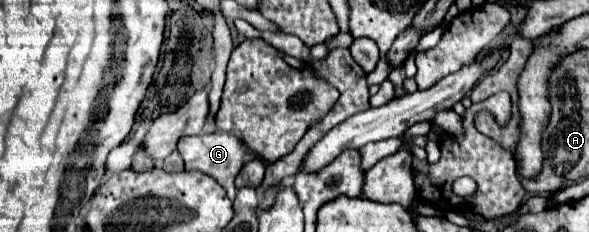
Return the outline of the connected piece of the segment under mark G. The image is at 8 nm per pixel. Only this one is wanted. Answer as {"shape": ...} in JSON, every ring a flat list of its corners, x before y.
{"shape":[[213,132,213,134,203,134,203,136,187,136,187,138,179,140,177,148,185,160,185,170,199,170,207,176,213,176,227,190,227,196,231,200,235,198,235,192,237,192,235,176,247,162,247,154,249,154,249,150,245,148,245,144,241,142,241,138,237,134]]}

